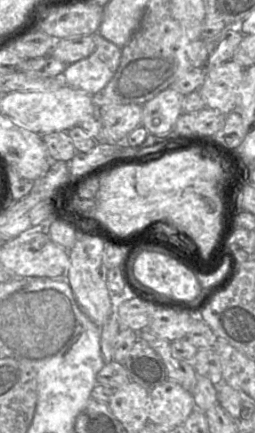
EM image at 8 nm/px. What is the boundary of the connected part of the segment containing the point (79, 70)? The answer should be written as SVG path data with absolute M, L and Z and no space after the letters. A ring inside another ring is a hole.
M99 33L94 37L94 52L78 62L67 65L62 74L62 81L91 96L99 96L120 64L122 48Z

